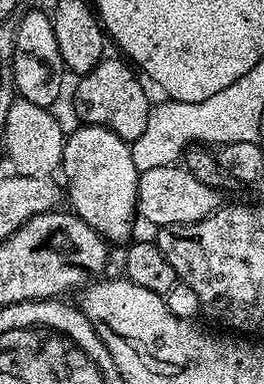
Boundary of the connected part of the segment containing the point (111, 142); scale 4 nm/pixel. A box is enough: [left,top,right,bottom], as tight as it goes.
[62,124,141,242]

